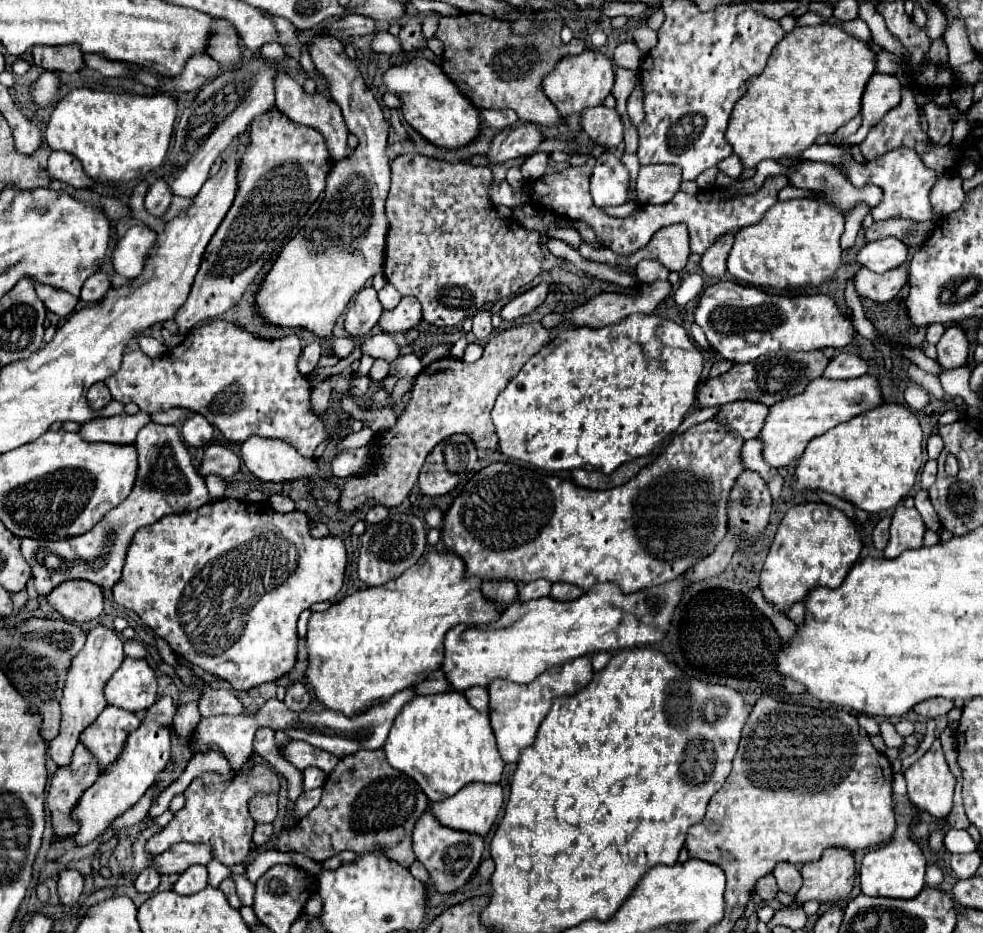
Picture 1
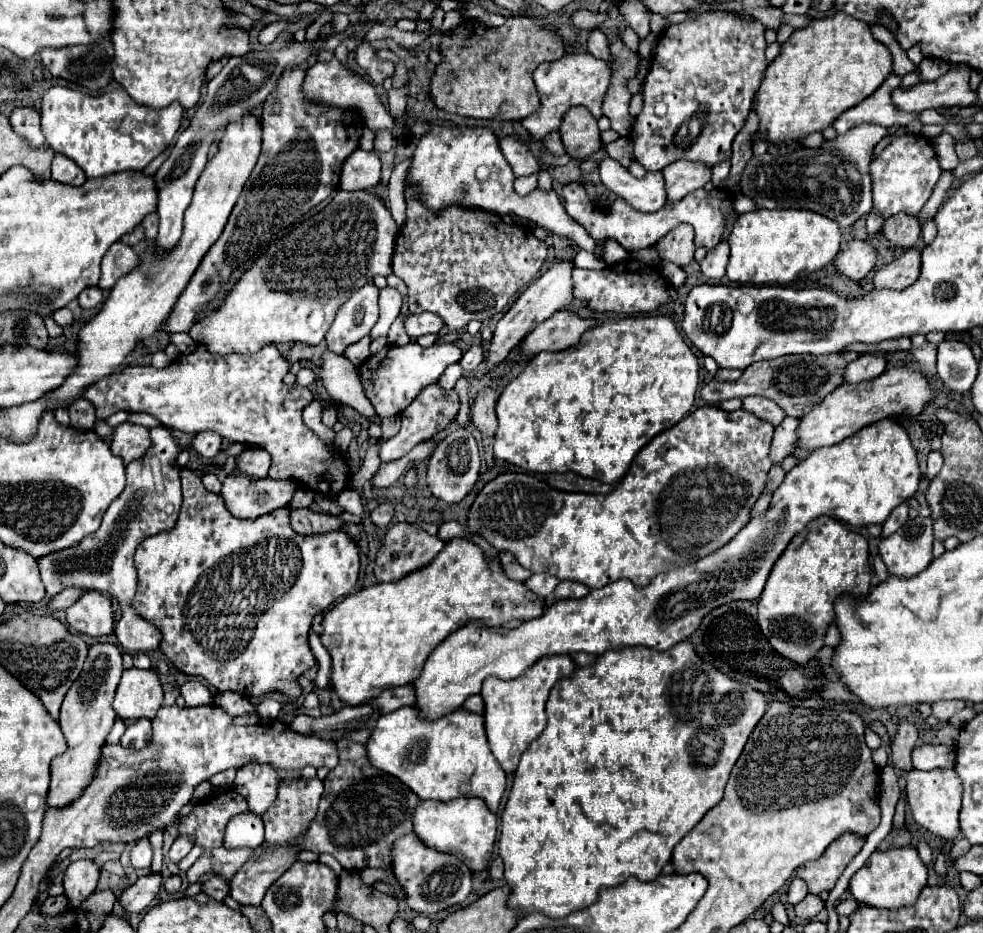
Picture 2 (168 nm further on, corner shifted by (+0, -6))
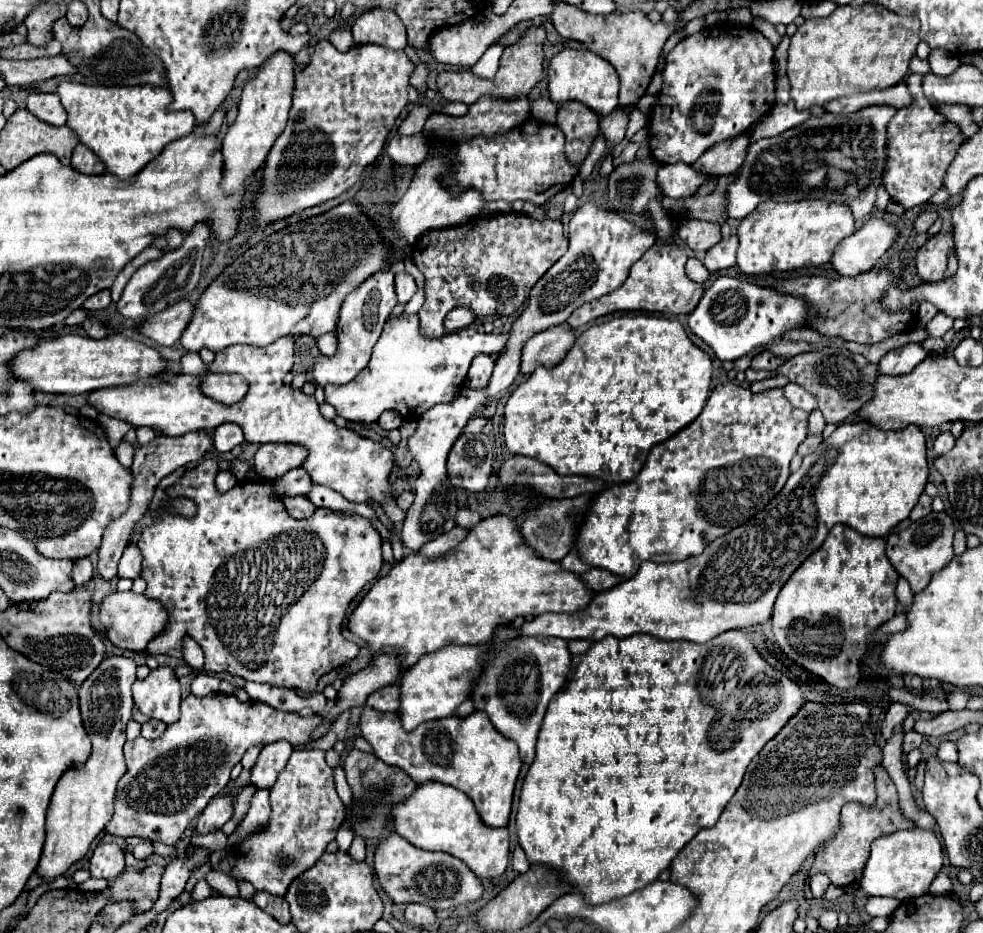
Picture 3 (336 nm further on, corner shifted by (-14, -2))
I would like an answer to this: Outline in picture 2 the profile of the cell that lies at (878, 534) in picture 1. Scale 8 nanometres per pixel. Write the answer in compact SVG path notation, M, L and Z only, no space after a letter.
M900 504L898 508L894 508L892 510L892 514L888 516L888 520L882 524L882 538L888 538L888 536L892 536L904 522L906 522L906 518L908 518L908 504Z

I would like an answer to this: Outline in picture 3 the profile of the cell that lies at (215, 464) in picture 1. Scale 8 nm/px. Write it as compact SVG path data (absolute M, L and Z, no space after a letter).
M264 444L254 456L254 472L264 478L280 478L292 468L300 468L308 450L298 444Z

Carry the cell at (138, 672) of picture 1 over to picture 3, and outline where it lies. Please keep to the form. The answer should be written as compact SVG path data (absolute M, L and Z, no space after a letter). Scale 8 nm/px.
M158 666L150 672L146 680L136 680L132 686L132 692L134 692L134 702L138 710L148 718L156 718L166 724L174 724L180 718L180 684L168 666Z

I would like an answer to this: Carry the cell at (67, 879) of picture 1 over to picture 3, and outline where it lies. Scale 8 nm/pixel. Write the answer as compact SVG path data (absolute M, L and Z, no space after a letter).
M100 844L90 858L90 874L94 878L114 880L124 870L124 852L116 844Z

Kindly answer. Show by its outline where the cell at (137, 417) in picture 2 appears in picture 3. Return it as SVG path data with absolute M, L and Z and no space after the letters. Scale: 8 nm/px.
M101 414L98 417L99 423L103 426L107 440L109 437L109 444L113 450L115 450L120 441L123 439L128 430L133 429L134 427L127 422L110 418L104 414Z

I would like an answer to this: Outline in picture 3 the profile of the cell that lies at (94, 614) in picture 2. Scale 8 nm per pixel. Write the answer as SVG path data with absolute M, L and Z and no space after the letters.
M114 592L100 608L100 622L106 626L106 636L110 642L124 650L146 650L148 642L160 636L168 624L168 612L160 600L148 598L134 592Z

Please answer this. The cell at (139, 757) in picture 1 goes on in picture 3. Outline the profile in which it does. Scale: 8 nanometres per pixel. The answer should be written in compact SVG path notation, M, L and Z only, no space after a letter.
M148 720L148 722L142 724L142 736L148 738L148 740L160 738L164 734L164 730L166 730L166 724L160 722L160 720Z

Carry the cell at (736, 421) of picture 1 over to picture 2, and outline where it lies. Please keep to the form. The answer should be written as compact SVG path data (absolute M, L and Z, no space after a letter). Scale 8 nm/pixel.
M752 396L752 398L742 400L742 410L752 412L758 420L772 424L774 428L776 428L776 426L784 420L784 416L786 416L786 414L782 414L782 410L780 410L772 400L766 400L766 398L760 398L760 396Z

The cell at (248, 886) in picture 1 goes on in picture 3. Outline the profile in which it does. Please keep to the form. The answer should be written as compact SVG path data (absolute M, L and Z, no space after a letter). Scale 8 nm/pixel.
M296 748L270 788L270 820L260 830L242 840L234 850L234 868L230 876L240 882L248 880L256 890L284 896L296 876L310 870L326 852L330 840L344 820L344 804L334 788L334 770L324 760L324 750Z

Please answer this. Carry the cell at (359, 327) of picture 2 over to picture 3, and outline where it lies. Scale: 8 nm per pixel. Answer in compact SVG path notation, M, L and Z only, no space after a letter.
M390 270L376 272L374 276L366 278L364 284L360 284L360 288L350 292L344 298L342 308L340 308L340 320L336 326L336 338L338 338L336 354L332 358L320 356L314 362L314 366L312 366L314 382L324 388L328 384L348 384L350 380L354 380L356 374L368 366L372 348L378 342L378 338L382 334L382 326L396 304L398 304L398 300L396 300L396 292L394 292L394 274Z

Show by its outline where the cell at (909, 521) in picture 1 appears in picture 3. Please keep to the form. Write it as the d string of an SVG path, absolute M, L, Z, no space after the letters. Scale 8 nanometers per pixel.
M932 512L912 522L906 530L896 530L888 536L886 556L892 562L892 566L898 570L898 574L908 580L912 592L922 592L928 586L932 574L942 570L954 558L954 550L952 550L954 532L956 532L954 522L946 512Z

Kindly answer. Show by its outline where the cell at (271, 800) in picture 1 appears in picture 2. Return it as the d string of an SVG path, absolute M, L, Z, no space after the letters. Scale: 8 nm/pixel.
M246 764L246 768L238 768L234 780L236 792L246 798L250 812L256 816L264 816L264 812L274 804L278 784L278 772L268 764Z

